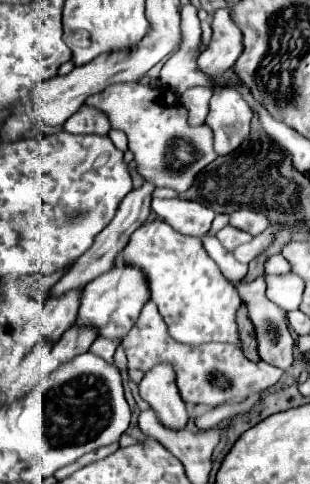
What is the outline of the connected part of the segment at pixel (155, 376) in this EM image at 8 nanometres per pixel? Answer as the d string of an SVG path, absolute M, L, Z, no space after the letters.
M167 363L145 373L143 381L139 383L139 393L143 401L147 401L155 411L163 427L173 431L187 427L187 407L181 403L181 395L177 393L173 379L173 369Z

